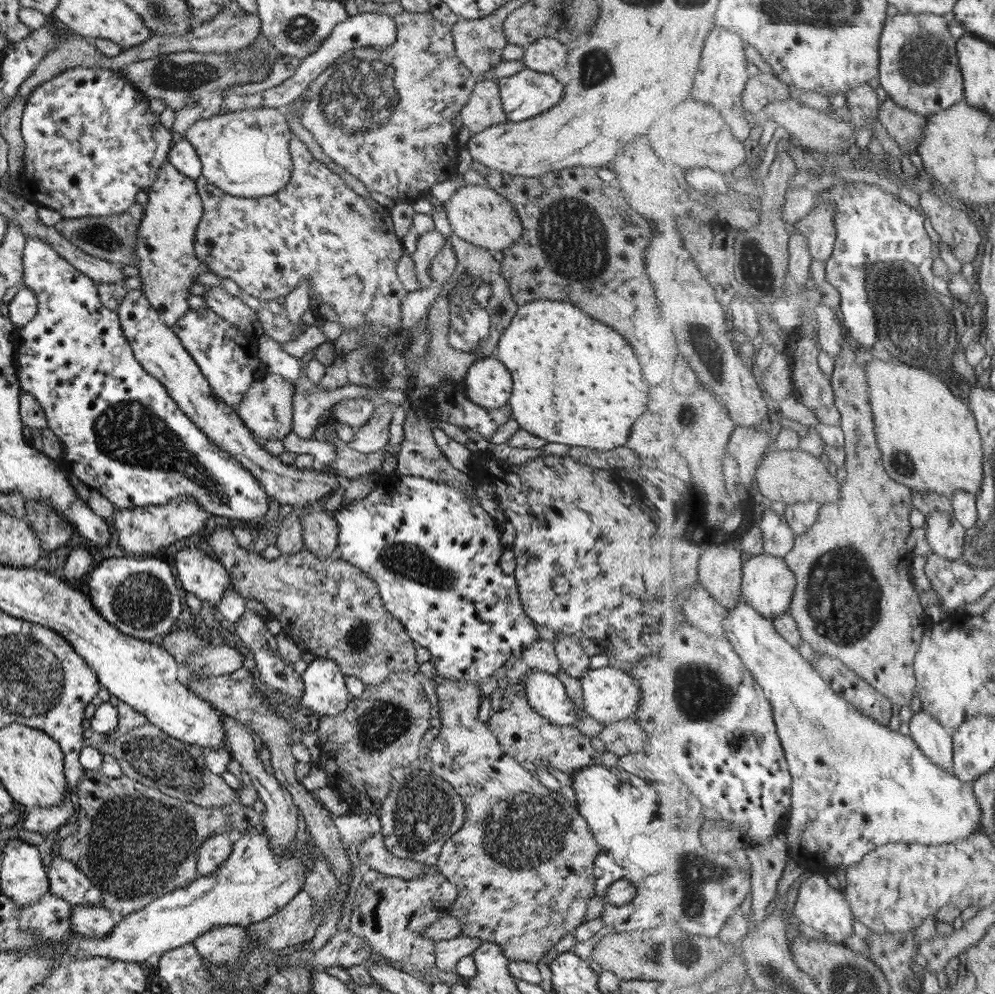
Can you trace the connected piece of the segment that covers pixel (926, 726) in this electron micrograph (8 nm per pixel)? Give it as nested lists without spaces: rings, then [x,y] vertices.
[[[921,709],[909,721],[911,736],[922,751],[937,765],[954,772],[954,738],[944,726]]]

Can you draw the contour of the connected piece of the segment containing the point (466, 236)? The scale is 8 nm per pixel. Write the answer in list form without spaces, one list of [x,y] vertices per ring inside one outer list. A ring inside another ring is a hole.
[[[465,184],[444,203],[452,233],[467,243],[490,252],[505,251],[521,235],[522,224],[513,205],[488,186]]]

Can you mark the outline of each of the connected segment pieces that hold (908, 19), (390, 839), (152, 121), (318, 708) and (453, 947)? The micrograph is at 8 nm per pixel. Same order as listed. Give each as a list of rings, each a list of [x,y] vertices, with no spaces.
[[[901,14],[887,18],[880,42],[880,86],[895,103],[922,114],[931,116],[940,110],[957,105],[966,99],[962,67],[958,57],[958,40],[951,34],[950,24],[943,16],[935,14]]]
[[[398,766],[391,771],[391,778],[390,789],[377,814],[383,846],[395,858],[414,862],[433,859],[446,838],[463,824],[461,797],[442,778],[417,766]]]
[[[75,67],[63,71],[55,78],[48,79],[47,82],[39,84],[35,90],[25,100],[25,107],[20,118],[20,133],[24,142],[23,149],[23,170],[14,178],[17,181],[19,194],[36,206],[48,206],[58,212],[62,218],[83,218],[85,216],[101,217],[111,216],[125,212],[135,203],[135,194],[142,188],[149,188],[155,180],[156,170],[167,161],[168,152],[171,146],[171,131],[165,129],[159,121],[159,115],[149,109],[149,98],[142,92],[135,90],[131,84],[128,84],[119,72],[109,68],[101,67]]]
[[[319,657],[309,661],[301,675],[304,687],[300,703],[319,717],[343,712],[351,699],[344,677],[335,661]]]
[[[467,936],[435,941],[435,948],[433,948],[434,966],[441,971],[453,970],[456,961],[475,951],[480,942],[475,937]]]

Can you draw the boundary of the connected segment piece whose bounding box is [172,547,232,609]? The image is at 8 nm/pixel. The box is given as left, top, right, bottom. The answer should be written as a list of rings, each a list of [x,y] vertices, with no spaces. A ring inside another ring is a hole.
[[[183,547],[176,549],[173,555],[175,576],[183,590],[194,594],[199,600],[209,602],[212,608],[217,608],[223,589],[232,587],[229,573],[221,563],[206,556],[201,548]]]

